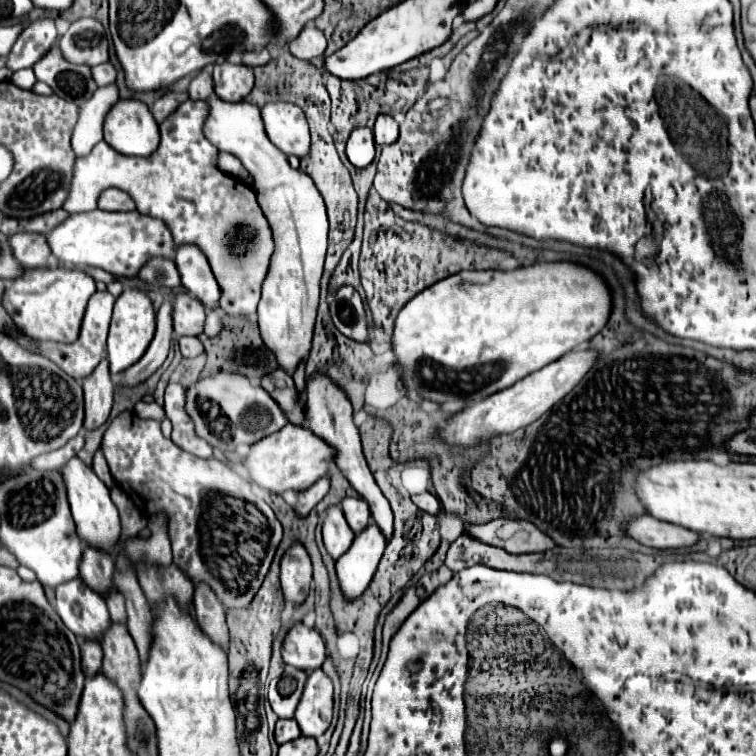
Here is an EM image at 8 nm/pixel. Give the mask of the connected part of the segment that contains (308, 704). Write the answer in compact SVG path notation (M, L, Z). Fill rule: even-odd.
M315 669L297 705L295 719L305 737L319 737L329 729L333 717L333 683L323 669Z

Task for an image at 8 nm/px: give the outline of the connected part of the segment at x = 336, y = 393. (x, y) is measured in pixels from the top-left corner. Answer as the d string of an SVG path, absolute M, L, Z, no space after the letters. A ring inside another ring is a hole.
M313 373L309 377L307 383L307 393L305 393L305 421L309 425L309 429L323 437L329 445L333 445L337 449L337 457L335 463L341 471L345 471L345 477L349 479L349 483L355 487L355 491L369 503L373 521L381 527L381 531L385 533L385 537L389 539L393 533L393 513L389 507L389 501L383 497L381 489L377 487L367 461L363 457L361 451L361 439L359 439L359 431L353 423L353 407L349 397L345 397L343 389L337 389L337 385L333 385L333 381L329 381L329 377L325 377L325 373Z

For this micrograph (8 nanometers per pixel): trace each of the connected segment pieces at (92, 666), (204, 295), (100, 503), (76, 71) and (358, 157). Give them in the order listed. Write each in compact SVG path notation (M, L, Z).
M83 641L81 645L81 663L83 663L83 673L85 677L95 677L97 671L101 671L101 661L103 661L103 651L97 641Z
M179 245L175 255L175 265L181 273L181 283L199 297L199 301L215 309L219 307L219 285L211 273L211 267L201 251L195 249L195 245Z
M71 459L69 463L65 463L61 467L61 473L63 473L65 485L67 485L69 505L71 505L71 513L73 513L79 537L87 545L93 545L97 549L105 549L105 553L109 553L109 549L113 549L113 541L117 541L117 537L121 535L119 513L117 513L117 507L113 505L113 501L109 497L109 489L93 473L93 469L87 467L81 459Z
M55 45L33 65L37 81L47 83L57 97L63 97L65 101L73 101L77 105L83 105L89 95L95 93L97 85L91 75L89 65L73 65L61 57L61 49Z
M355 127L347 141L347 157L355 167L367 167L375 157L373 131L369 127Z

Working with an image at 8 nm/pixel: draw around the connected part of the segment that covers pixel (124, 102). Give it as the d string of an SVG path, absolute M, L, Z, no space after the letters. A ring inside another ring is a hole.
M119 99L105 117L103 139L123 155L149 157L159 145L159 125L139 99Z

